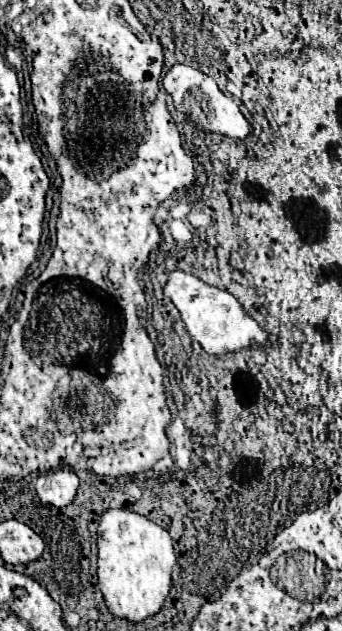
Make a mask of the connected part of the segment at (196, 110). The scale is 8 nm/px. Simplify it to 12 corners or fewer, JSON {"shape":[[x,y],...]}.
{"shape":[[176,63],[162,81],[200,129],[244,139],[252,127],[200,69]]}

